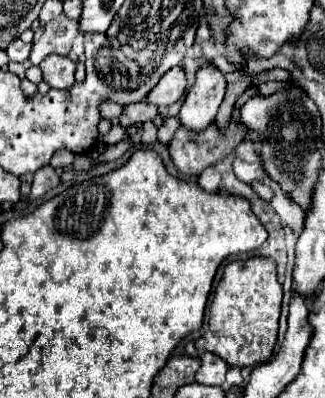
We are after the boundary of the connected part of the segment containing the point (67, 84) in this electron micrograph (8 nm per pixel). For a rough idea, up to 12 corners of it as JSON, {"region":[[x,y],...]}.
{"region":[[51,54],[41,62],[43,80],[51,88],[75,84],[75,62]]}

